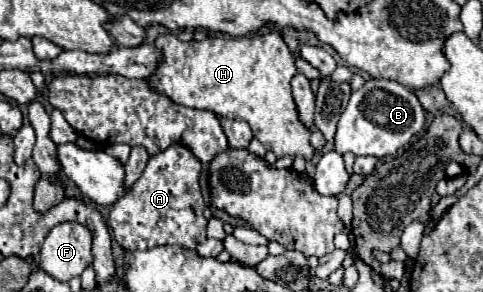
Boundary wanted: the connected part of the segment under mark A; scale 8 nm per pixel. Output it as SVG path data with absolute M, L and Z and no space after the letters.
M171 145L163 153L151 157L139 181L113 205L107 217L115 241L125 251L143 251L159 245L195 249L203 243L207 239L207 219L203 217L205 201L199 189L199 175L201 163L183 145Z

